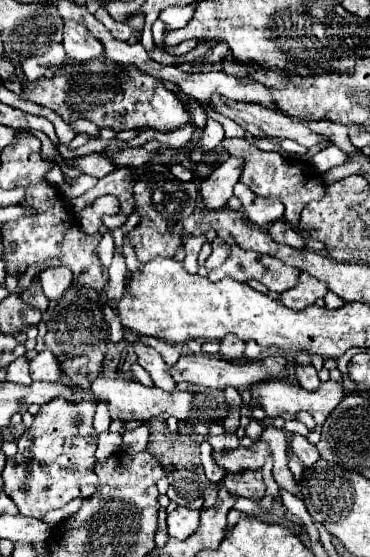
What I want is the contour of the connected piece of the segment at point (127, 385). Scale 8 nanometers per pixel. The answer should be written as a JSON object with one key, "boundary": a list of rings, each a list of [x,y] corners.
{"boundary":[[[97,378],[91,384],[91,394],[97,400],[105,400],[109,406],[109,412],[113,418],[121,418],[123,422],[129,420],[151,420],[151,418],[159,418],[159,416],[173,416],[177,420],[191,420],[191,412],[197,408],[197,400],[195,394],[189,390],[171,390],[165,392],[157,386],[143,386],[137,380],[111,380],[111,378]]]}

